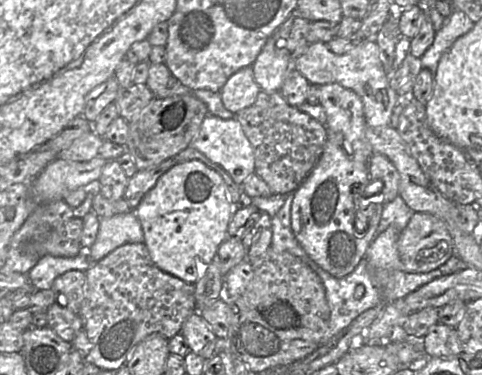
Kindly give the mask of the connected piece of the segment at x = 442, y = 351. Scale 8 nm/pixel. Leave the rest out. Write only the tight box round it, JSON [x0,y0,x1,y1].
[421,323,462,358]

